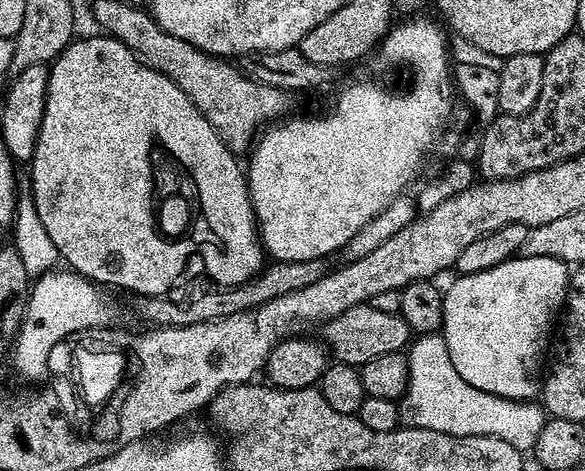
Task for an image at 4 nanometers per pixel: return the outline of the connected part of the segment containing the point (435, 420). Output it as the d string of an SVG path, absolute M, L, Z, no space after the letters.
M426 334L419 337L407 351L408 382L407 389L400 399L401 423L405 427L442 430L451 436L493 436L510 442L521 454L528 454L536 447L538 434L546 413L539 403L530 400L507 400L494 394L470 386L454 370L450 362L450 350L443 337Z

